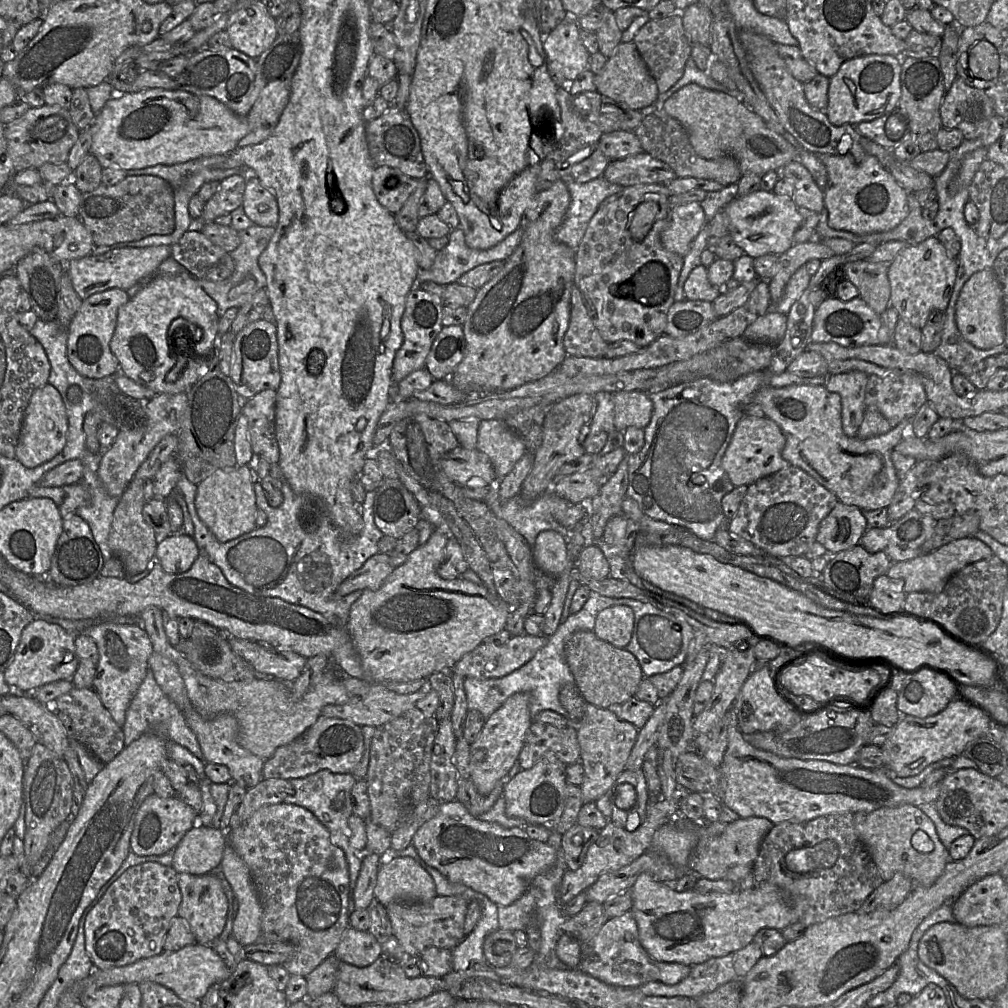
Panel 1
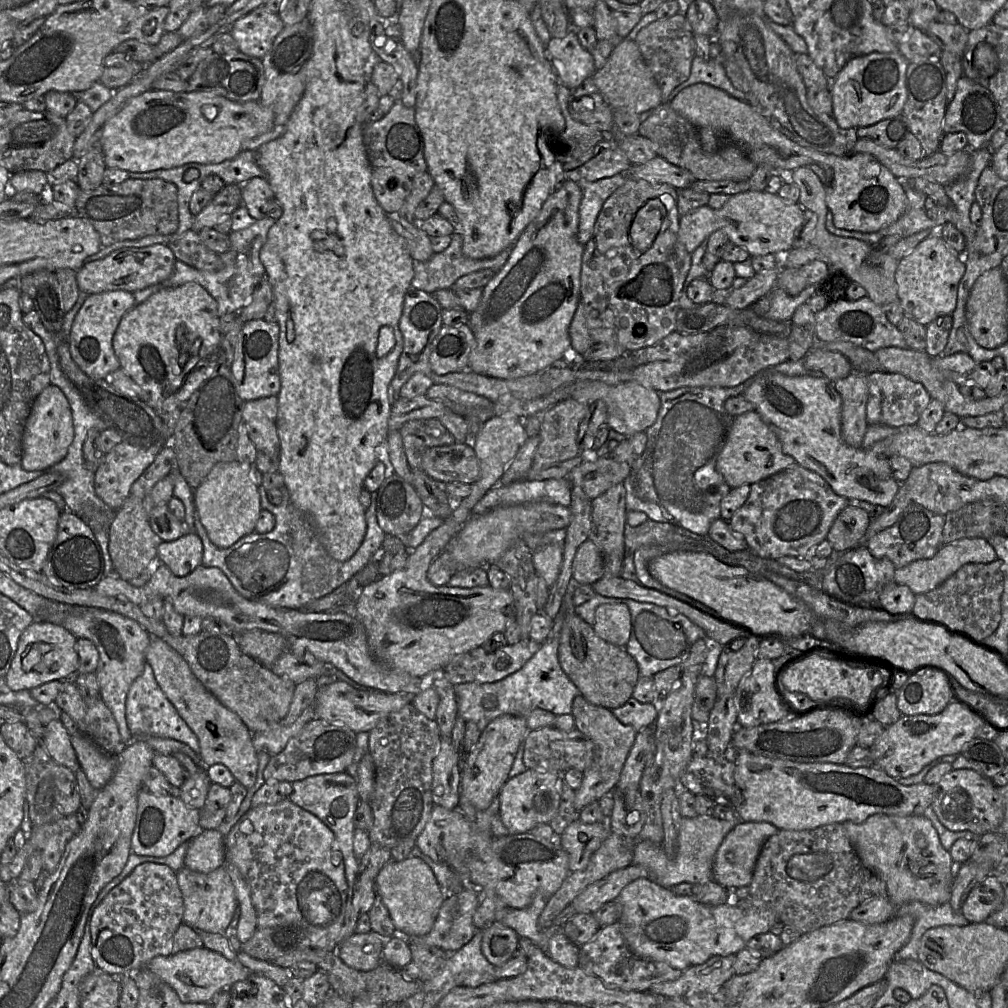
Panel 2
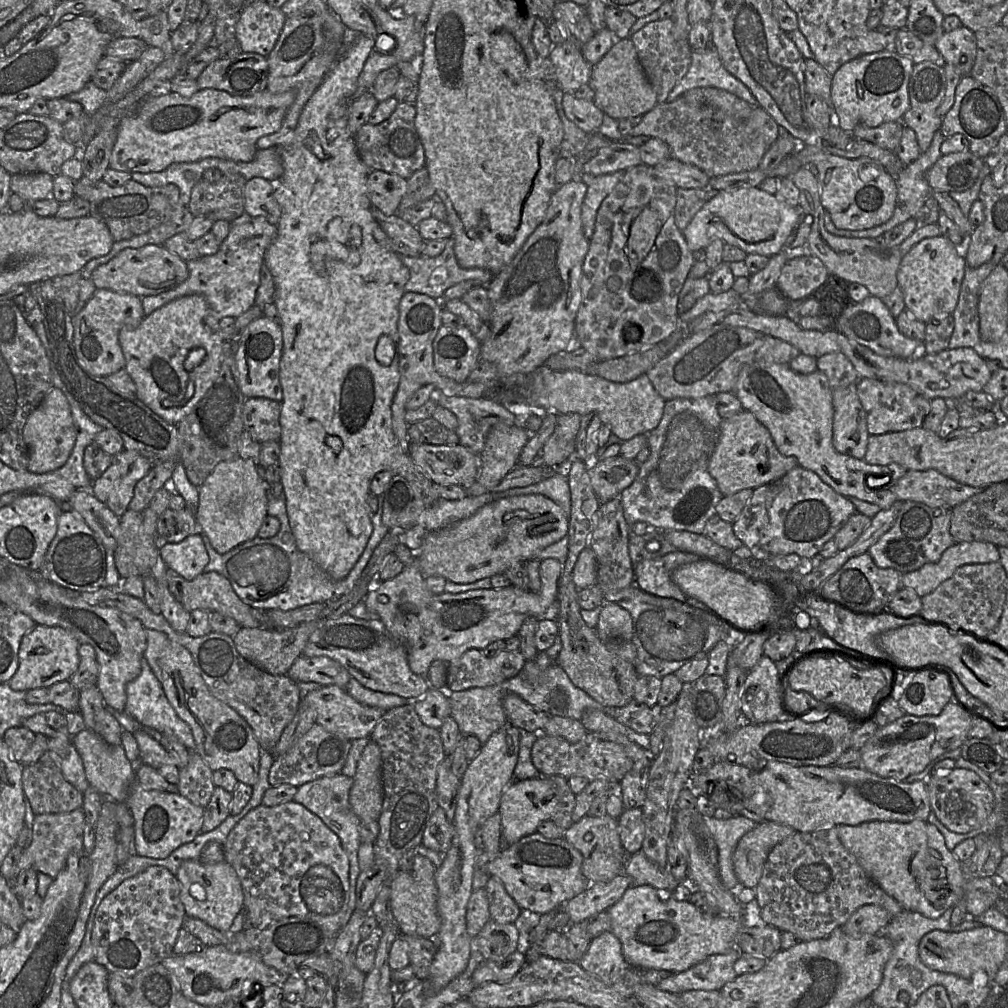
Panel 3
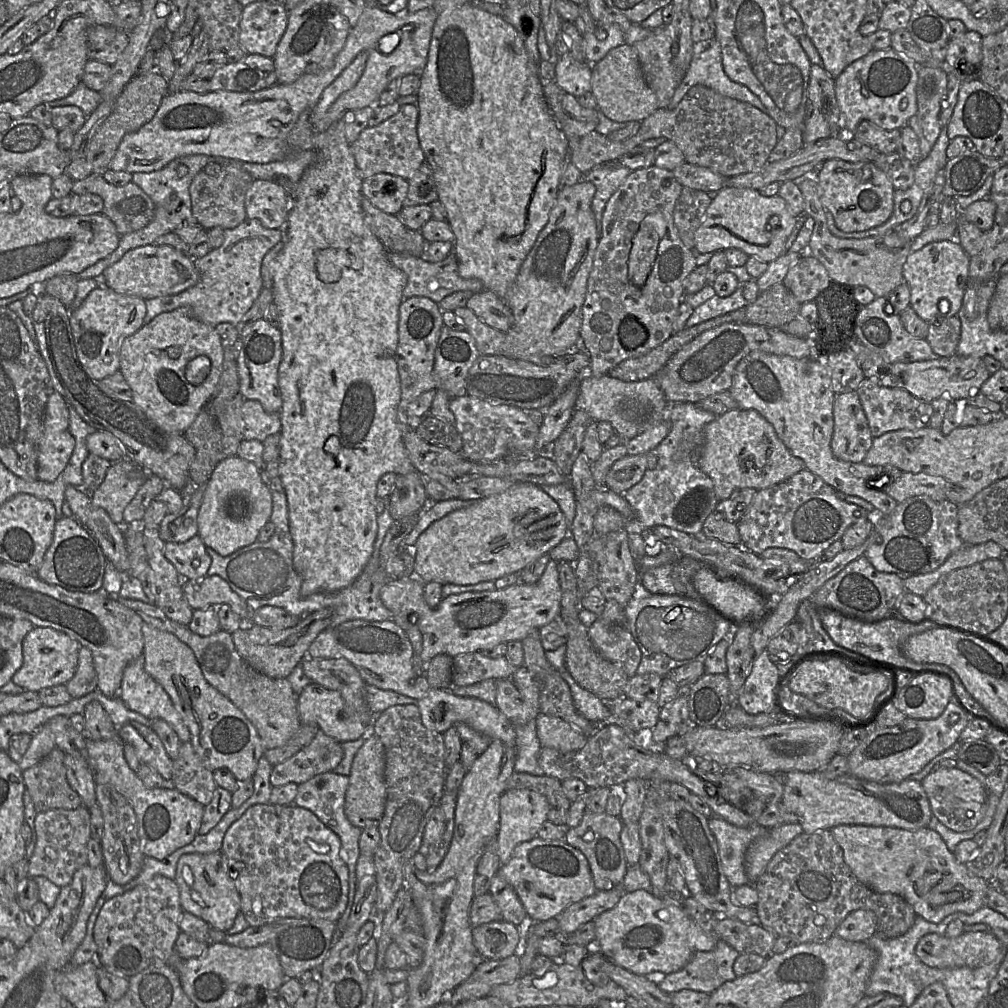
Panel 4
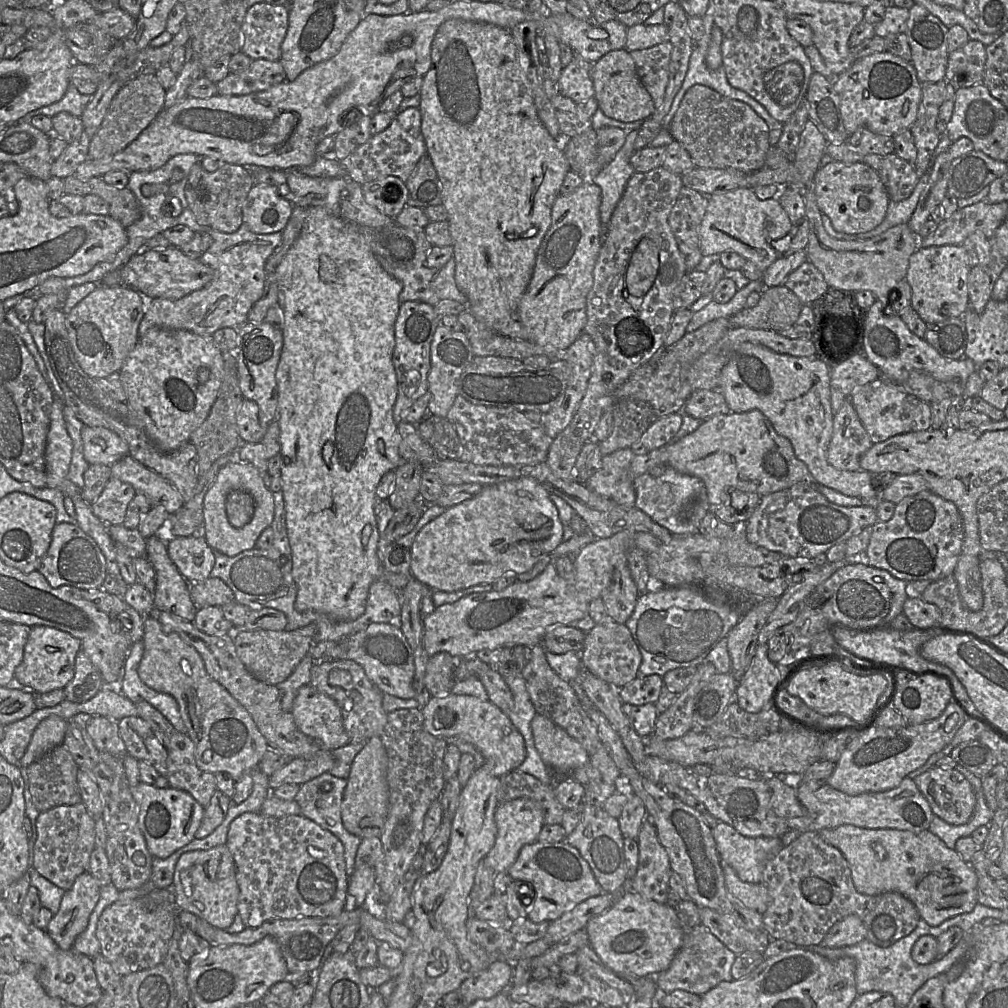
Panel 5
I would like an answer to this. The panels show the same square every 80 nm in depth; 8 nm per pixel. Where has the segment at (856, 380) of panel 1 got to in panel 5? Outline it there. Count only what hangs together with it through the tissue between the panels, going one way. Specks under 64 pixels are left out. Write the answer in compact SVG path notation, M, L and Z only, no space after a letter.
M850 398L834 413L833 434L827 450L827 460L839 470L858 471L861 457L873 445Z

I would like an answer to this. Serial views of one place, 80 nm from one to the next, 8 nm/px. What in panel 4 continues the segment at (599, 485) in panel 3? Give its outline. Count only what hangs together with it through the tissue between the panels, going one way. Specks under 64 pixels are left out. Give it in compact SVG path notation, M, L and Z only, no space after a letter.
M645 454L626 455L611 466L605 477L605 485L610 491L621 495L637 484L647 469Z

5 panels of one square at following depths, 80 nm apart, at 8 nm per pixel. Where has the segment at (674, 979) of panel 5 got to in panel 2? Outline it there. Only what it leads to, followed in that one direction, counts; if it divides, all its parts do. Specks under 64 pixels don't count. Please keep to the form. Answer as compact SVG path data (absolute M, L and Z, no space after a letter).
M734 953L727 956L713 955L704 963L683 970L676 980L653 984L647 992L684 998L698 992L716 992L735 974L735 959Z

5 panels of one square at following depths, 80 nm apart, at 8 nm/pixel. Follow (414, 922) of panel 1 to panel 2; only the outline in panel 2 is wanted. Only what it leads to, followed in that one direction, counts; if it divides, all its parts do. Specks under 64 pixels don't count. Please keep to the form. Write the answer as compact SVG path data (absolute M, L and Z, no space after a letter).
M464 888L453 894L446 894L440 907L438 916L431 931L423 936L407 938L411 943L436 946L447 953L459 950L468 943L478 930L473 923L473 916L478 904L478 892L476 888Z

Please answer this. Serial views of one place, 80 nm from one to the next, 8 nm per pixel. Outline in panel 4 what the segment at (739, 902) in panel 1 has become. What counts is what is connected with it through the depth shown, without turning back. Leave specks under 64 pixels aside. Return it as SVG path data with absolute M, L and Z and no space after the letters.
M646 890L623 893L617 905L593 919L597 948L608 960L635 974L647 975L653 972L670 974L683 968L698 951L711 951L718 937L710 928L702 928L684 911L682 905L669 903Z

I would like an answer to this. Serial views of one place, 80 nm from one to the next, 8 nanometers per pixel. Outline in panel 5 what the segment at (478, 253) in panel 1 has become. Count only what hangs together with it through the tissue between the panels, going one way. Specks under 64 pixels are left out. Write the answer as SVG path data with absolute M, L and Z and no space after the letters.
M381 255L375 256L388 274L402 282L400 305L406 301L420 301L435 306L445 299L467 305L466 295L456 285L454 257L438 268L428 268L425 265L416 268L400 268L391 265Z

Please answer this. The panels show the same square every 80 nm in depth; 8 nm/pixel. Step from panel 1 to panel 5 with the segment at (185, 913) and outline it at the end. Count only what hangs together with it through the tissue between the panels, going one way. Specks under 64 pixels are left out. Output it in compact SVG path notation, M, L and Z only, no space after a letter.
M226 844L182 854L175 868L173 891L180 910L195 914L215 928L227 929L238 914L239 887L233 856Z

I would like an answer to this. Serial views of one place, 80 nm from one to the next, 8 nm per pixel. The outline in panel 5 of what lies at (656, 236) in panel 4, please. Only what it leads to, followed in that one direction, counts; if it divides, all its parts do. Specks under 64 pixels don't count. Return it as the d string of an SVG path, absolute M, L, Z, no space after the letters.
M642 238L630 258L625 283L628 292L643 297L653 285L659 268L658 247L650 238Z

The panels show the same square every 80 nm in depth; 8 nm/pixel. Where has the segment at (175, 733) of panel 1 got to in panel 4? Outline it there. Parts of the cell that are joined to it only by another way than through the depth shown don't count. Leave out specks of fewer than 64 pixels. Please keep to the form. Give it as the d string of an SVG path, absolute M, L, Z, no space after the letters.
M143 653L123 672L119 697L132 711L150 720L162 719L176 732L182 742L191 741L191 734L176 711L169 695L144 669Z

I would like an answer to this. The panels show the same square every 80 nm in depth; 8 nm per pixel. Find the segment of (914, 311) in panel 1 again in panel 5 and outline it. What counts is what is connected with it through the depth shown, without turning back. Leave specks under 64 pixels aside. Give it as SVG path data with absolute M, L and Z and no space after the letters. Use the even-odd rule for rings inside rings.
M942 245L942 246L929 246L929 247L921 247L917 249L909 258L909 265L907 268L906 280L911 287L911 306L914 310L919 314L920 318L925 323L935 323L941 322L948 317L959 317L968 309L969 307L969 295L968 295L968 275L970 271L969 257L966 249L962 245ZM946 305L947 306L947 314L941 313L941 308Z

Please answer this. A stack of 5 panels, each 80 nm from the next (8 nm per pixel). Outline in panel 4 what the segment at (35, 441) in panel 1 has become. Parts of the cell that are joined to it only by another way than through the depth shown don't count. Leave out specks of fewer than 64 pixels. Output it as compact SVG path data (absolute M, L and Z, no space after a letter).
M54 391L46 404L43 434L38 445L37 476L53 482L66 468L75 447L69 429L69 411L62 396Z

